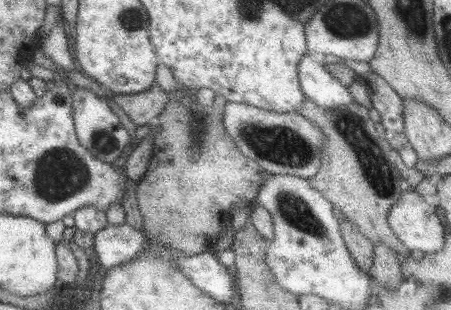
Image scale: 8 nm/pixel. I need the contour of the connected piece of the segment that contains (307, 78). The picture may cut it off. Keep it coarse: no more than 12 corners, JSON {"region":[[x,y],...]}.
{"region":[[302,55],[297,66],[304,95],[323,109],[356,103],[348,88]]}

